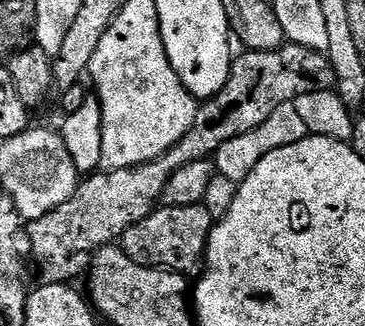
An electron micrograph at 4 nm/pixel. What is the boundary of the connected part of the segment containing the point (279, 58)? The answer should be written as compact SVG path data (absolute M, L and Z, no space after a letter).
M283 43L279 49L272 51L259 53L242 51L239 57L237 54L230 62L228 83L215 97L203 100L199 104L194 126L186 132L184 139L175 143L164 156L143 165L136 165L133 169L108 169L95 172L79 184L74 194L68 199L68 203L60 203L56 211L48 211L48 215L29 222L30 257L38 268L39 275L42 276L41 280L47 285L65 285L73 282L75 280L73 277L78 277L81 273L83 276L90 268L91 257L99 249L104 248L105 245L115 244L124 235L124 231L128 231L128 227L140 223L140 219L154 212L162 200L162 192L168 179L172 179L176 171L180 171L193 161L213 158L215 151L224 143L228 143L228 139L236 139L236 135L244 135L260 127L260 123L264 123L264 119L268 119L268 115L272 115L276 107L291 104L296 99L300 99L300 95L333 89L334 72L332 63L325 53L317 53L306 47Z

